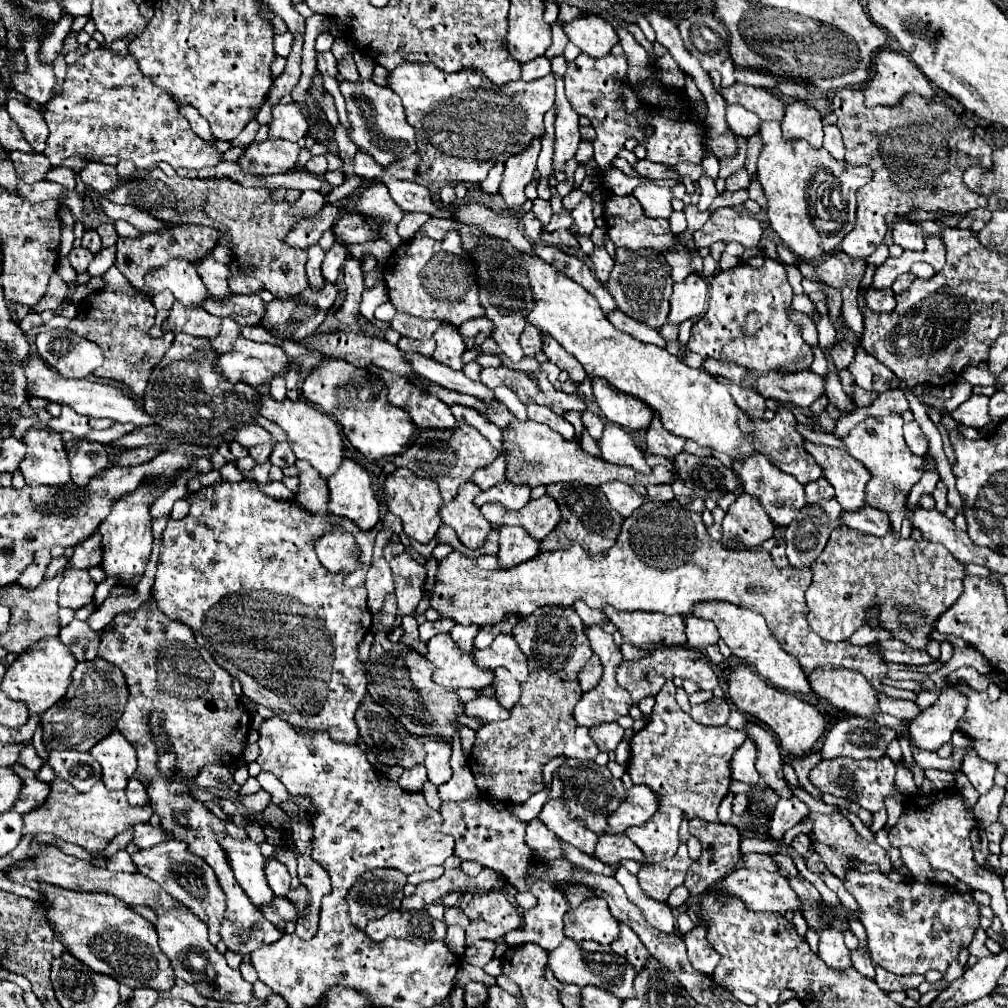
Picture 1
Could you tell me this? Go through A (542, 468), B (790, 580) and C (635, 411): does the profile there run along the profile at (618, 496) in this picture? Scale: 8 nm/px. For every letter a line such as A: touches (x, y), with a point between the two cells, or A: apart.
A: touches (619, 481)
B: touches (636, 509)
C: apart

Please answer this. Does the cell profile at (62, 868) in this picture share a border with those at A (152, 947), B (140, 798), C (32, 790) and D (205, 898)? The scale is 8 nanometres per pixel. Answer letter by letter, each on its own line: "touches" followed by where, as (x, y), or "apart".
A: touches (86, 892)
B: apart
C: apart
D: touches (157, 883)

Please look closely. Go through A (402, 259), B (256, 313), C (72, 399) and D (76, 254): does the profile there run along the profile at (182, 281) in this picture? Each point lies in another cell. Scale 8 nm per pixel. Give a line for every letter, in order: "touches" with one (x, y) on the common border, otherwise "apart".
A: apart
B: touches (202, 300)
C: apart
D: apart

